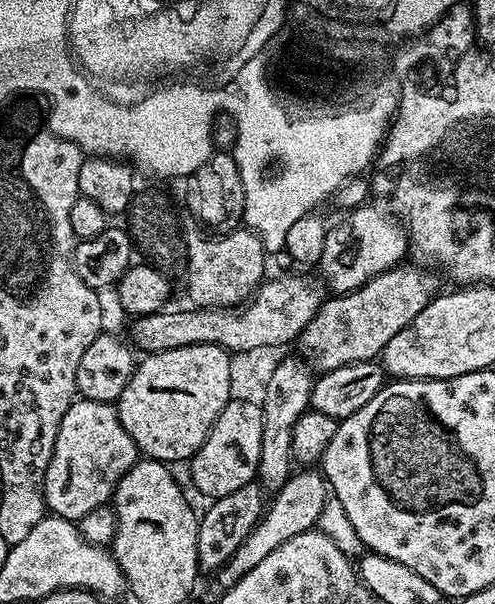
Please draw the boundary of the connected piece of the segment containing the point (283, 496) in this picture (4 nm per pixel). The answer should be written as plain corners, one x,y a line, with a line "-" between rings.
302,468
299,474
298,471
291,473
284,488
280,488
278,493
269,499
262,517
258,519
252,532
226,561
232,568
232,578
235,578
236,581
239,582
249,570
256,568
256,564
260,564
260,560
264,560
264,556
268,556
268,552
276,552
276,548
280,548
280,544
292,540
292,536
300,536
317,527
318,517
328,497
328,482
327,479
325,482
314,470
317,469

